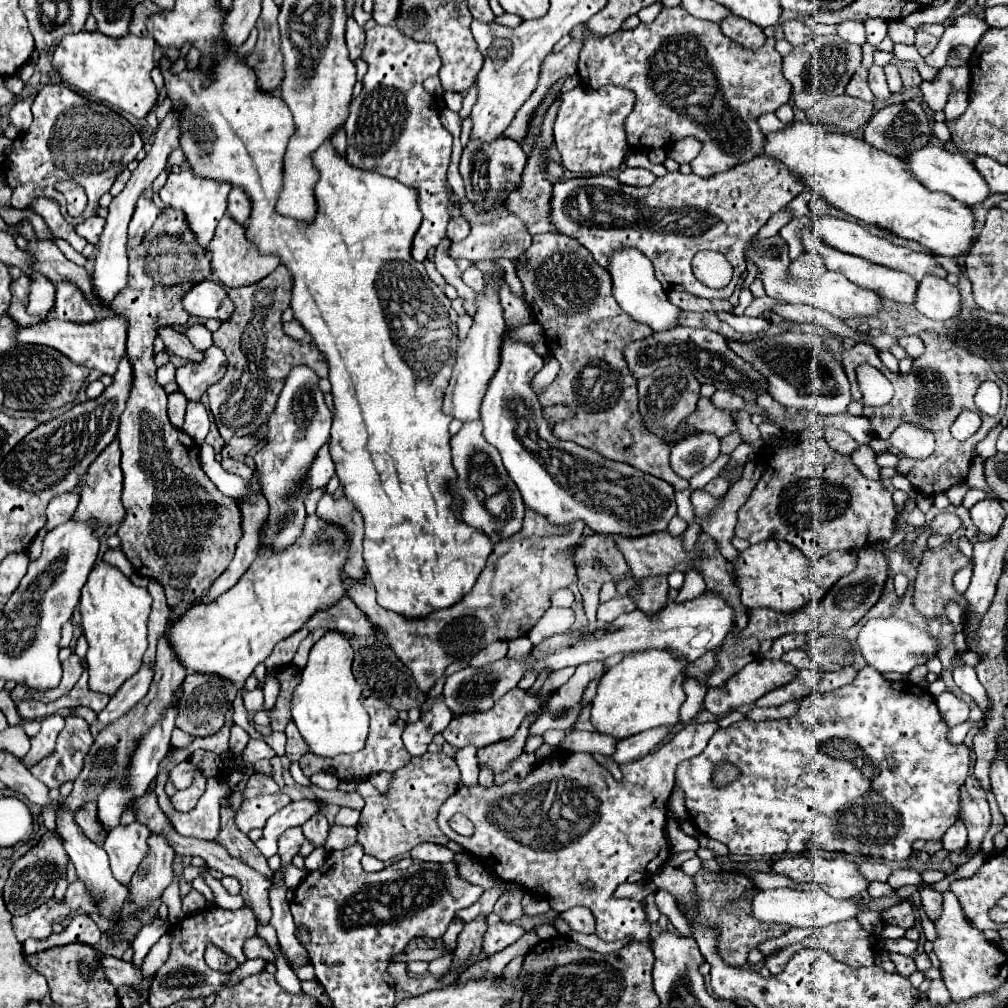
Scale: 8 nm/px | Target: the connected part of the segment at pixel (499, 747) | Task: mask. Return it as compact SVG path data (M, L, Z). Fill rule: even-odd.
M521 724L521 728L517 730L517 736L513 736L513 740L503 740L501 744L491 744L489 748L481 748L477 752L479 766L491 768L493 774L507 772L511 768L511 764L515 762L515 758L519 758L523 754L527 730L529 730L529 724Z

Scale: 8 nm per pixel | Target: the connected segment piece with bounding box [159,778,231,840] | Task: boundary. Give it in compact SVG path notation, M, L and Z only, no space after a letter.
M209 778L207 790L203 792L203 796L199 798L197 806L191 812L177 812L171 806L165 792L159 792L159 806L167 814L167 818L173 822L173 826L179 834L215 840L215 836L219 832L221 796L227 796L227 792L231 792L231 790L223 778Z

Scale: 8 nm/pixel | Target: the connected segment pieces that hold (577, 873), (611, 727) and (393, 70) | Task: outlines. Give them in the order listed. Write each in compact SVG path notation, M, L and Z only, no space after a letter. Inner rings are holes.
M687 722L687 726L677 730L655 752L633 764L623 764L621 772L625 772L625 782L617 782L605 766L593 760L591 754L575 752L573 756L569 756L569 760L555 758L535 766L533 772L519 782L505 782L503 786L493 786L489 790L481 788L479 784L473 788L459 788L443 802L437 824L451 840L459 842L467 852L481 858L501 880L515 882L527 890L545 896L555 896L561 902L561 908L555 908L557 912L569 910L573 906L583 906L587 900L587 908L591 908L591 912L595 914L597 936L601 940L647 940L651 932L651 922L647 920L643 904L635 900L615 900L613 892L619 884L625 882L651 880L653 874L657 874L657 870L669 860L671 848L665 840L665 806L675 784L675 768L679 762L701 754L709 738L717 730L717 722ZM453 812L459 812L471 820L473 836L465 838L451 830L449 818L453 816ZM585 880L595 882L595 892L587 890L585 894Z
M669 648L627 654L619 664L609 668L599 682L597 696L591 702L591 722L595 730L621 740L649 728L677 726L679 710L687 698L683 690L683 684L689 680L685 676L687 666L689 662L677 658Z
M395 26L371 28L361 58L369 64L369 70L363 78L361 94L349 106L349 118L345 122L347 160L353 166L375 170L419 188L423 222L413 240L413 258L425 260L427 252L447 236L451 218L447 206L453 194L447 184L453 138L443 128L439 110L435 104L429 104L429 92L423 88L429 76L439 74L441 60L435 44L409 40Z

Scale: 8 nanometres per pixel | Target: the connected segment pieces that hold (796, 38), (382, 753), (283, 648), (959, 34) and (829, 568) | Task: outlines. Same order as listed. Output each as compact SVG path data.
M787 20L781 24L781 30L783 30L783 38L793 46L801 46L813 36L811 28L803 20Z
M369 696L363 700L363 706L367 710L367 714L371 716L371 728L369 728L369 736L365 742L365 748L355 752L355 754L339 754L335 758L321 758L313 752L305 752L305 756L301 756L301 770L307 778L311 778L317 772L329 772L339 780L345 782L353 782L353 780L365 780L373 774L379 772L395 772L397 768L405 766L411 760L411 754L407 752L407 748L401 742L401 734L405 730L405 722L397 716L397 710L393 710L391 706L387 706L385 702Z
M303 626L301 630L293 632L293 634L287 636L285 640L281 640L281 642L273 648L273 652L265 658L265 666L271 668L271 666L279 666L279 664L289 664L289 662L293 660L293 654L295 654L297 646L301 644L301 640L303 640L307 634L309 634L309 630Z
M973 8L967 10L965 14L957 16L953 20L953 24L945 26L945 32L943 32L939 44L935 46L935 50L931 52L931 56L925 58L925 62L929 66L933 66L933 68L941 68L947 62L949 50L953 46L965 44L965 46L973 48L987 28L989 28L989 24L987 24L985 18L981 18Z
M763 540L739 552L737 560L731 562L731 566L745 608L765 606L779 612L793 612L805 602L813 602L825 594L827 588L831 588L841 576L849 574L855 568L855 562L855 550L835 550L819 560L807 560L799 548L785 540Z

